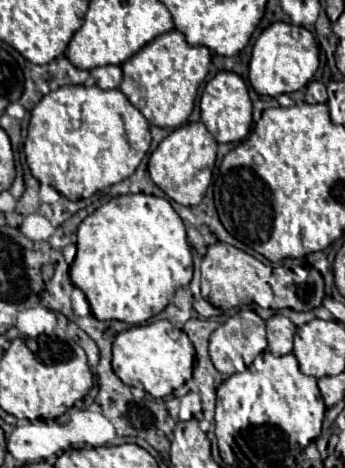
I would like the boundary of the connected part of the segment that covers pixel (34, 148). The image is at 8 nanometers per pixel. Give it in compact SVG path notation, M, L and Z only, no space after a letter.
M61 86L33 108L23 150L31 174L41 184L53 186L61 196L77 202L131 176L149 144L149 122L121 90Z

